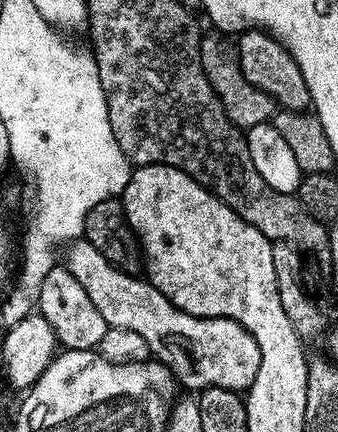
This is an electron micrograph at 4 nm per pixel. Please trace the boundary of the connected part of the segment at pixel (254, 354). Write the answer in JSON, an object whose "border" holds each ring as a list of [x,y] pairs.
{"border":[[[90,244],[81,245],[82,252],[70,252],[64,261],[64,267],[70,272],[72,278],[84,288],[84,294],[100,310],[100,318],[112,328],[130,330],[132,334],[138,334],[146,343],[147,349],[161,363],[170,369],[173,379],[178,380],[186,388],[201,390],[203,388],[228,388],[232,392],[241,393],[249,388],[256,378],[257,368],[260,364],[261,351],[257,348],[257,342],[235,320],[224,318],[200,318],[192,316],[177,308],[160,290],[156,290],[145,279],[137,280],[118,268],[109,264],[107,253],[97,252]]]}

